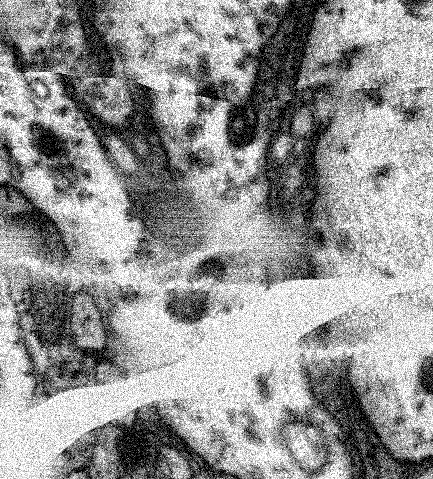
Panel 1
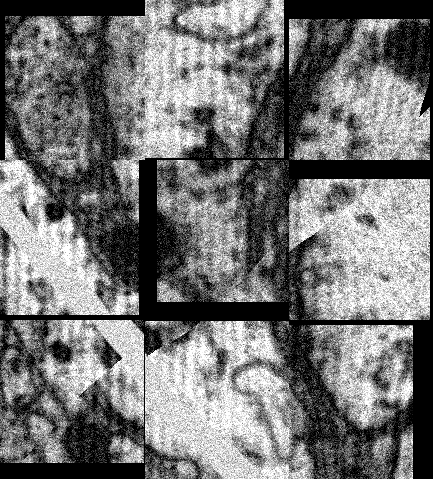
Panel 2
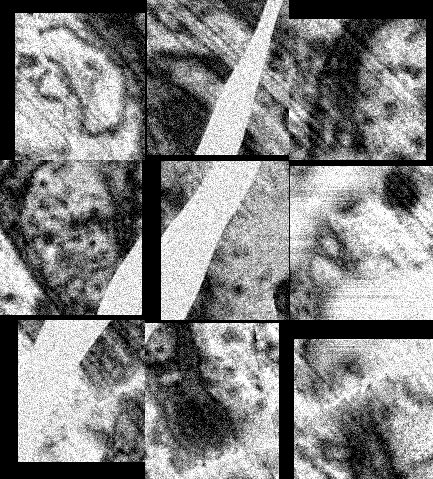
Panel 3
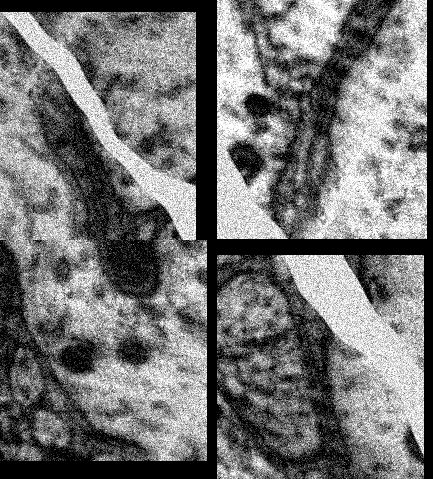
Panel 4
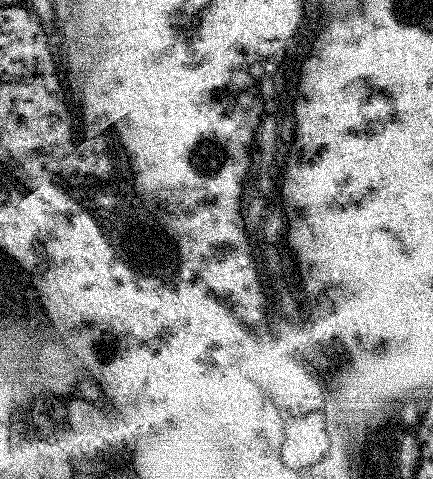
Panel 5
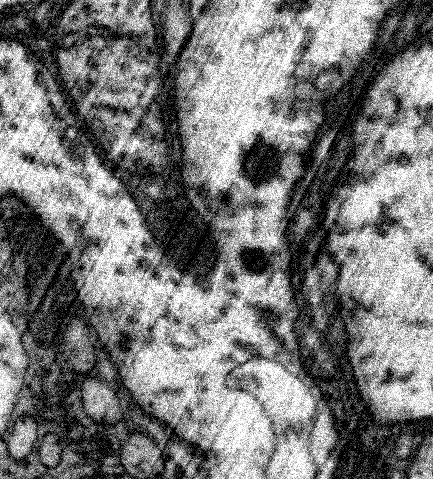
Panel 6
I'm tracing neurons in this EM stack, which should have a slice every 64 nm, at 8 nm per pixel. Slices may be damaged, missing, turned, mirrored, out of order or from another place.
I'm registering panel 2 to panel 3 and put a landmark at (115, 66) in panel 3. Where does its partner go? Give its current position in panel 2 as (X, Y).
(289, 400)

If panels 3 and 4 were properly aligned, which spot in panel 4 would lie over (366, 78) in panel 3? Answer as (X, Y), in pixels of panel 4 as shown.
(344, 102)

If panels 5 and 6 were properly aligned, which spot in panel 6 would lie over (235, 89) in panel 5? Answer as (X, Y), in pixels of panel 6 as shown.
(298, 98)

